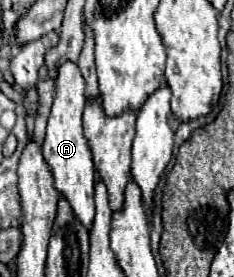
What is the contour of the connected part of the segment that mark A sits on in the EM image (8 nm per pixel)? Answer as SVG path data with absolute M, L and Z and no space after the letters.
M63 62L57 70L55 78L55 96L47 122L47 136L43 140L43 156L53 168L55 188L63 194L73 208L73 214L85 228L91 228L95 216L93 204L93 186L95 186L95 166L91 158L91 148L87 146L87 138L83 136L83 106L85 106L85 80L77 66L77 62Z

